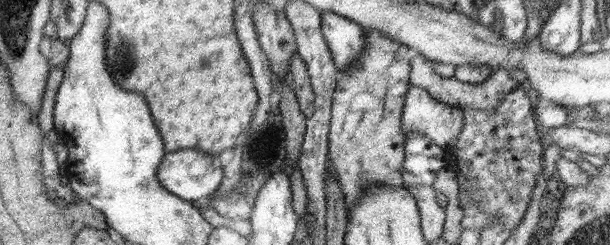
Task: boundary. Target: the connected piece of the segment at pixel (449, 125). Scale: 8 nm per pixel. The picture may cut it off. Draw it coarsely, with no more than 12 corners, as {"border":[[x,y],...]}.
{"border":[[411,84],[401,122],[444,149],[464,129],[462,110]]}

